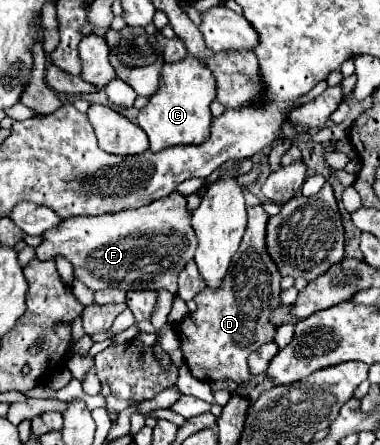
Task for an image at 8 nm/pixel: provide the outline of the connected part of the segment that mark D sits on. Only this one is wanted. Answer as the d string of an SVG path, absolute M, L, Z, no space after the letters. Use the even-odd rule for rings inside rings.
M262 205L248 209L248 227L222 287L218 291L198 293L198 309L184 317L182 323L174 325L182 341L184 361L190 373L200 381L234 379L240 387L246 385L252 379L246 363L248 355L274 339L276 327L268 321L268 317L280 305L282 277L264 247L266 221L268 215Z

